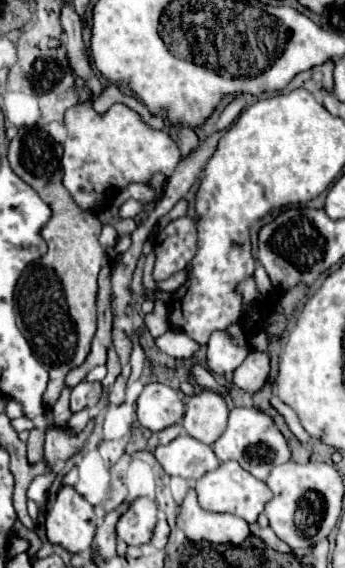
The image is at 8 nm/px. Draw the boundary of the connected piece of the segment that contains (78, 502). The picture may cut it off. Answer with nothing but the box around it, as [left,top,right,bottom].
[45,486,95,552]

